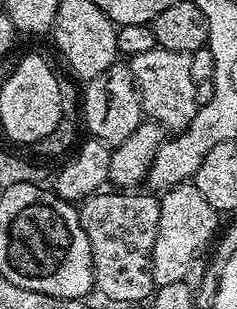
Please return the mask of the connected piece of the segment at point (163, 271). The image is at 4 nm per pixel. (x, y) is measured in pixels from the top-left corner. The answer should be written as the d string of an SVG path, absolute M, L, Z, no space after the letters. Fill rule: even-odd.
M195 183L175 185L160 197L158 235L154 239L152 256L152 274L157 287L189 280L188 272L191 271L192 264L203 255L204 248L206 253L217 236L216 220L216 209L206 203L206 198L202 196L202 191L198 191Z

